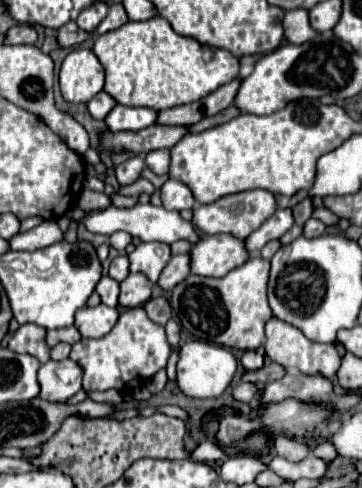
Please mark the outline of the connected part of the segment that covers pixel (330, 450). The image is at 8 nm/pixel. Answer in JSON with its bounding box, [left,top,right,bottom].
[313,442,337,464]

